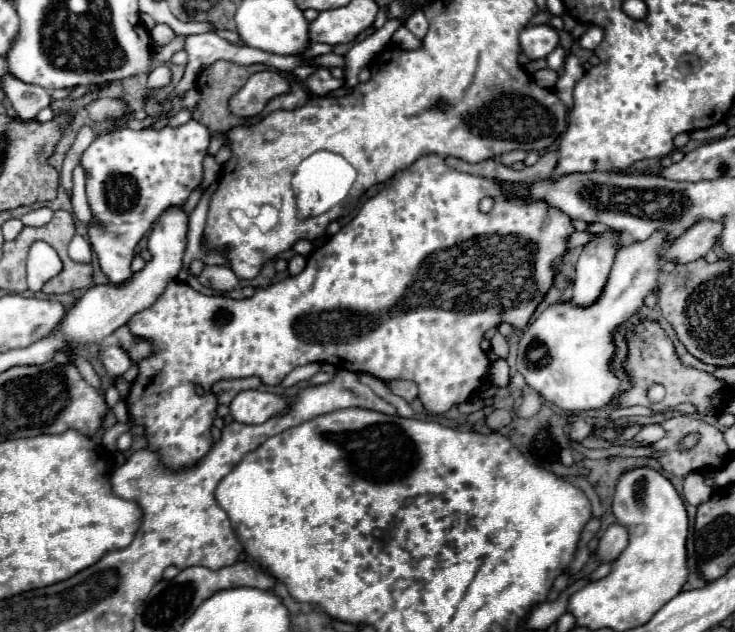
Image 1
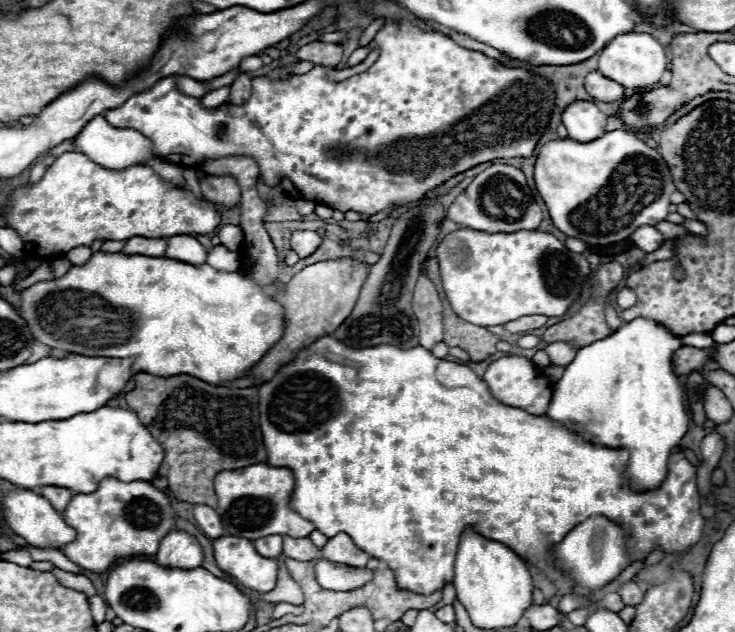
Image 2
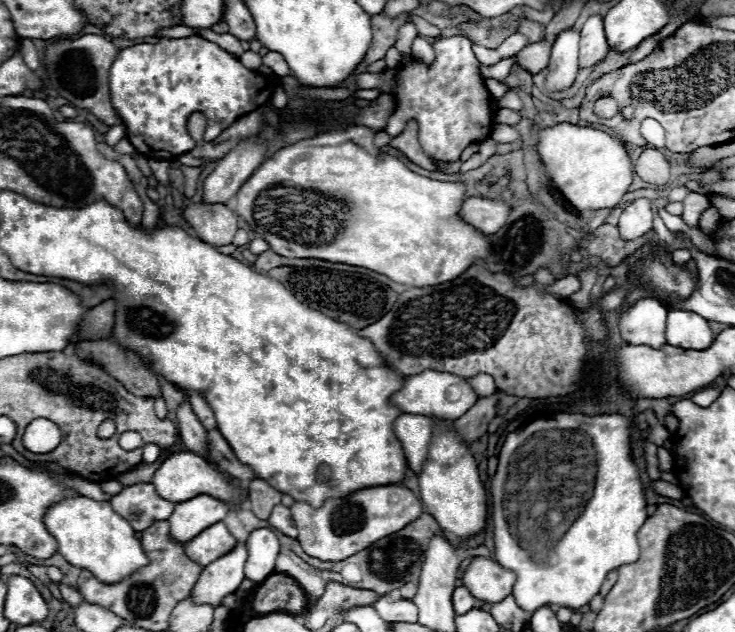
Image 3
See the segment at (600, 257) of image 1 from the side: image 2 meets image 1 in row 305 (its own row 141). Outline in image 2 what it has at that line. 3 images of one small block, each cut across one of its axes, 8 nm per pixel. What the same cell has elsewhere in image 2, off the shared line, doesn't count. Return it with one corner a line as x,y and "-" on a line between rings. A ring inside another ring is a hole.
574,102
562,114
562,122
576,142
592,142
606,134
606,118
594,102

